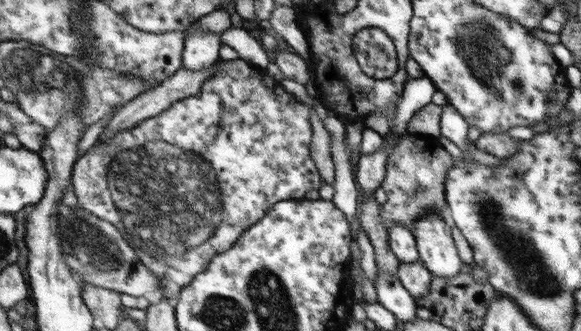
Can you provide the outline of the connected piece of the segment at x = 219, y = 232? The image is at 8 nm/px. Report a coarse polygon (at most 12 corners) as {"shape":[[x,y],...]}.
{"shape":[[220,61],[73,187],[177,302],[322,179],[310,107]]}

